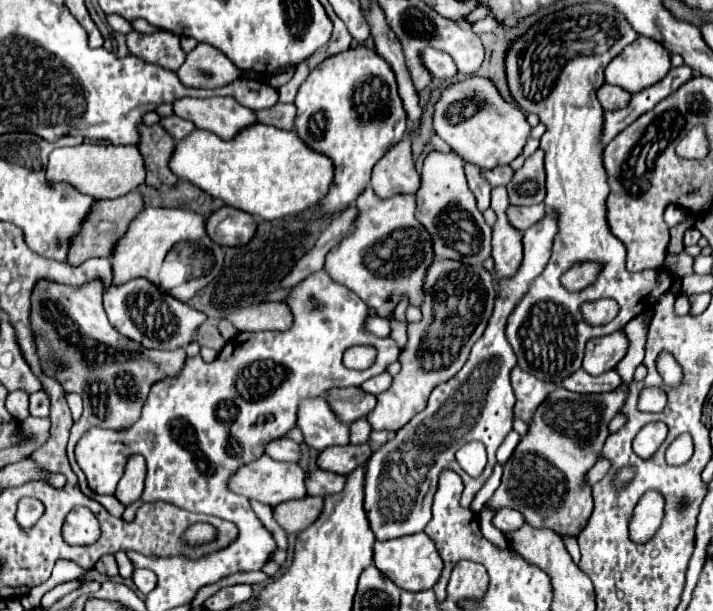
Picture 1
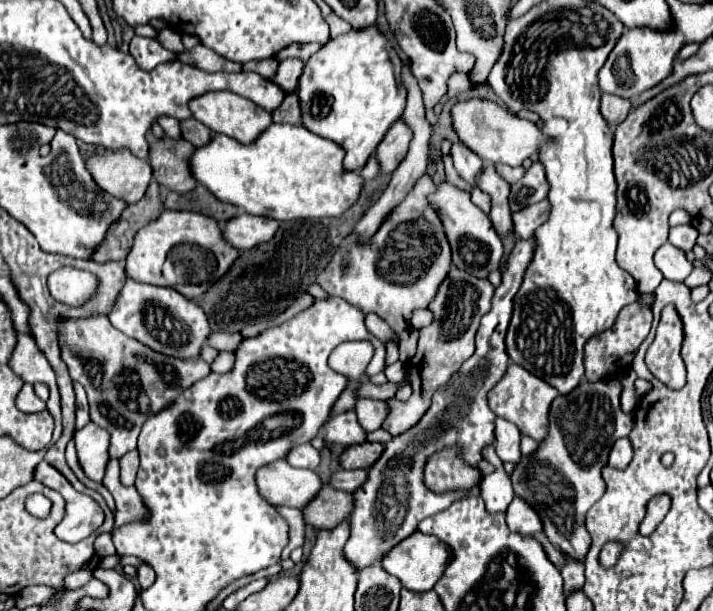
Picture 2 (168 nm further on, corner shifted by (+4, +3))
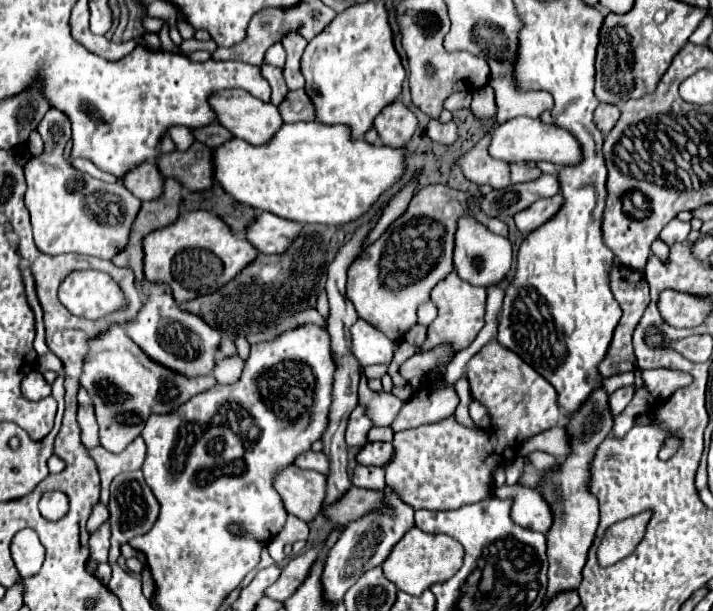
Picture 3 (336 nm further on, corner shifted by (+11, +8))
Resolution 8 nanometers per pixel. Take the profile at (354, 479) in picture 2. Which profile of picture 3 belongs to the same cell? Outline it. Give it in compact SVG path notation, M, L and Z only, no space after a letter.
M356 466L354 474L352 474L352 484L360 486L360 488L382 490L386 486L384 468L378 468L378 466Z

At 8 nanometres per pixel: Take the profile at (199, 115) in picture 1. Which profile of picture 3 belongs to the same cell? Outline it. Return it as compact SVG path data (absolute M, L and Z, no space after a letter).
M220 90L210 96L210 108L214 110L218 124L224 124L226 130L232 130L236 138L242 138L250 144L264 144L276 134L276 130L282 126L282 118L278 114L278 108L270 102L260 102L258 98L252 98L244 90Z

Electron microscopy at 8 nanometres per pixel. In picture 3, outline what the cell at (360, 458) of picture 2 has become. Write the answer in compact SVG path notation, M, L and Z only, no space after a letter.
M368 442L356 454L356 462L366 466L384 466L390 458L392 458L392 446L386 442Z

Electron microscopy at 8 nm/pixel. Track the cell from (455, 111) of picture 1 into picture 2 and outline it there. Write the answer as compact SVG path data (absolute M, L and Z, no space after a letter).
M469 99L469 101L455 103L451 115L453 115L453 125L459 139L471 151L475 151L485 163L493 163L493 165L505 163L505 165L517 167L531 155L539 153L539 147L543 143L551 141L551 137L543 135L535 123L527 119L519 119L517 115L509 113L505 107L487 99Z

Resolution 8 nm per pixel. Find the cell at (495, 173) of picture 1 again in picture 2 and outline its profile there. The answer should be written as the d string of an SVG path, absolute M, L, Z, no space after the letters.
M495 165L497 167L497 173L507 181L507 183L517 183L523 175L525 175L525 169L523 167L509 167L509 165Z

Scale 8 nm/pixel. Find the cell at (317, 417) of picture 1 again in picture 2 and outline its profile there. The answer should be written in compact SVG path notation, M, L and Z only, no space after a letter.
M347 411L341 415L329 417L327 423L323 425L323 435L325 435L325 441L333 441L343 447L359 445L367 441L367 433L363 431L363 427L359 429L355 411Z

